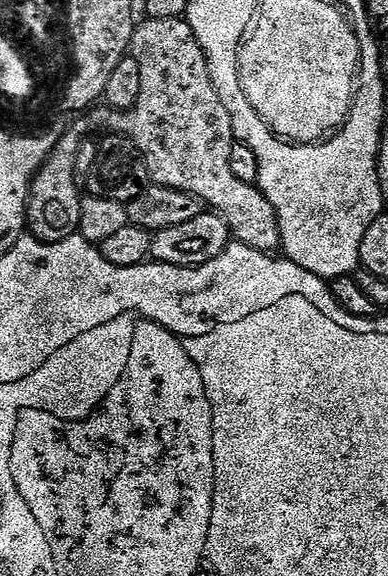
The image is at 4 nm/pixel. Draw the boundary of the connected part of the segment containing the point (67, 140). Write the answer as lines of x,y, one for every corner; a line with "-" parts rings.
66,133
55,145
53,152
45,158
45,164
37,171
33,184
29,186
27,204
27,227
31,234
43,243
58,243
79,232
79,213
82,196
77,195
79,180
75,161
81,148
82,136

